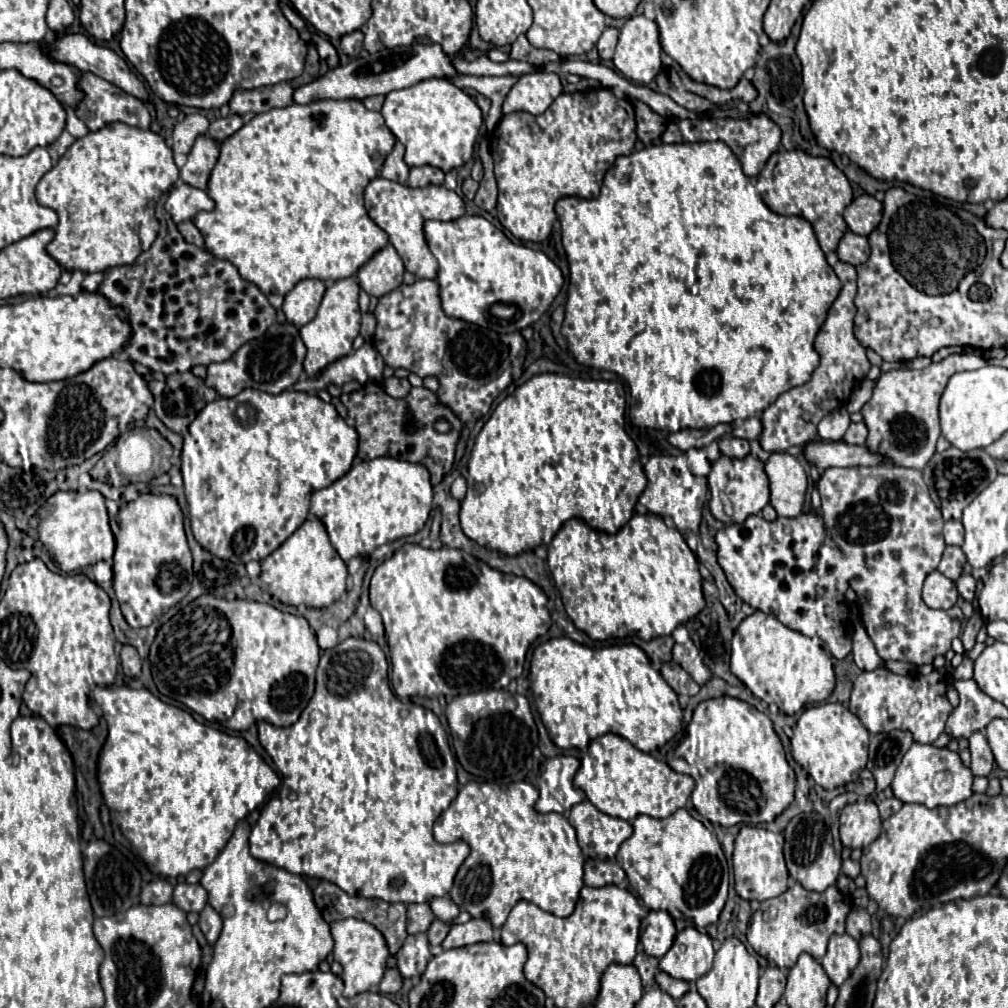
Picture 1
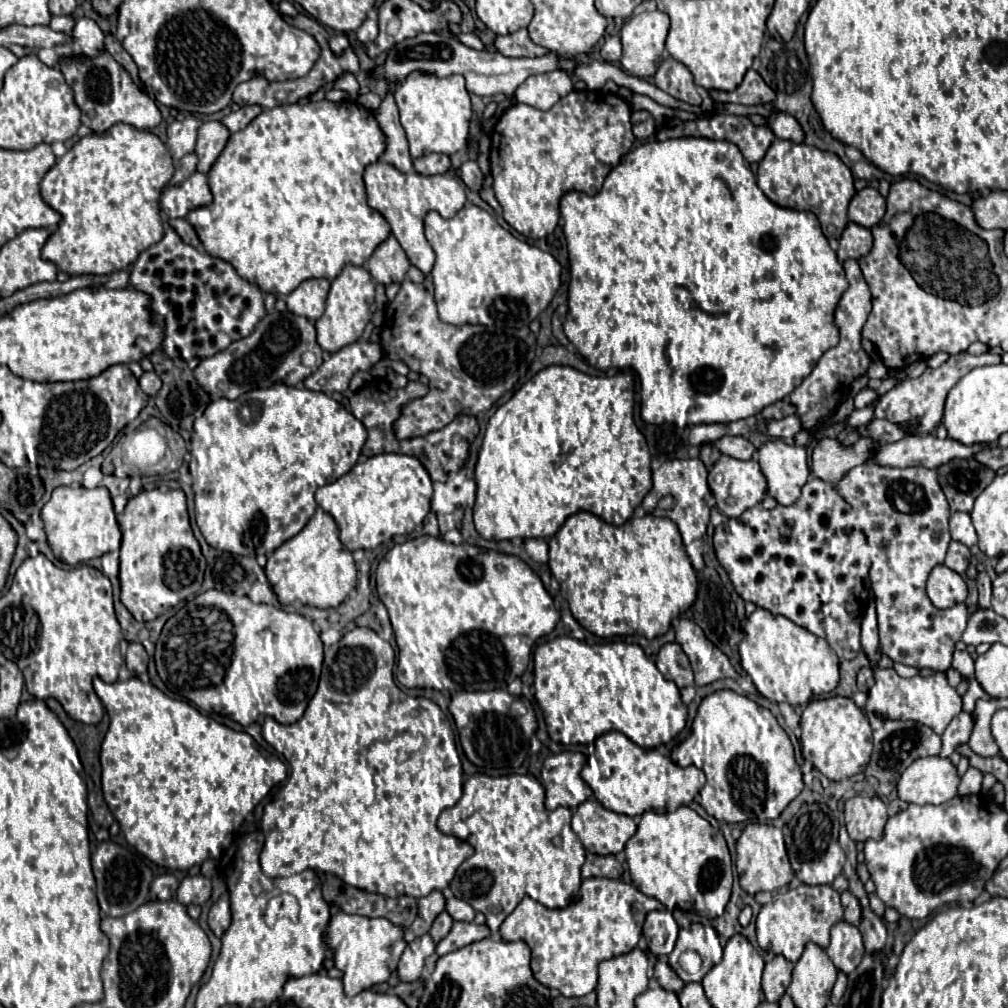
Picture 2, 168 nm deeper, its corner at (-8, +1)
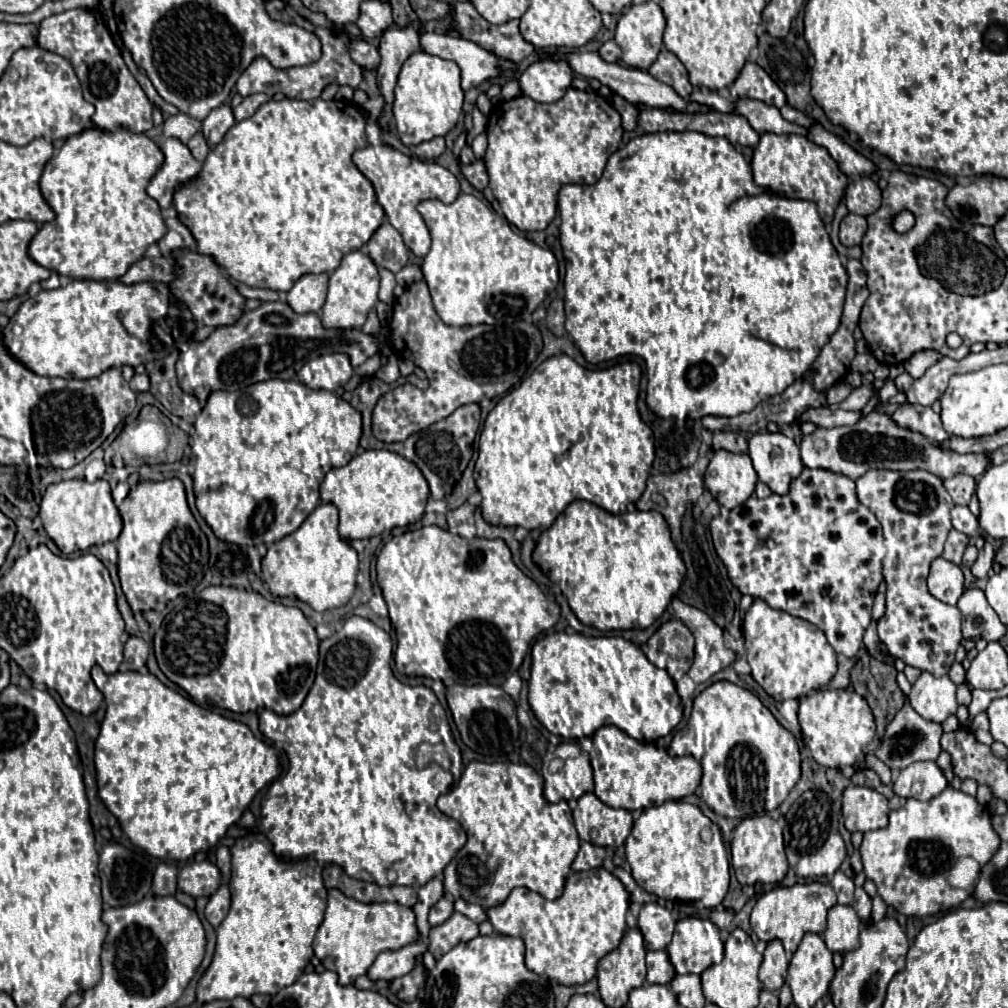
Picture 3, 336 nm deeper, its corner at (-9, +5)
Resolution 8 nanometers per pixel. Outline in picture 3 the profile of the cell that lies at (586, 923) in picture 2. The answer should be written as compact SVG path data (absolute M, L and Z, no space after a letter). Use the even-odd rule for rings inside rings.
M604 867L570 873L564 893L548 901L538 893L516 887L502 905L486 909L490 923L502 935L520 937L526 945L526 967L538 975L556 979L562 985L582 985L596 975L598 961L618 947L626 931L630 895Z

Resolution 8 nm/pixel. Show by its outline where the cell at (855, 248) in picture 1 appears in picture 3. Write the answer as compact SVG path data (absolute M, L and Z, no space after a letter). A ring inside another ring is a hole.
M848 213L848 215L842 219L842 223L840 223L840 241L842 241L842 245L846 245L846 247L860 245L866 229L868 229L866 217Z

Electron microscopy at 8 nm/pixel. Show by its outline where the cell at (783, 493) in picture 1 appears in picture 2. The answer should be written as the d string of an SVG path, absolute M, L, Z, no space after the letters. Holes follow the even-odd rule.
M767 441L759 449L759 465L767 477L769 493L779 505L793 505L801 495L801 487L809 479L807 449L787 445L785 441Z

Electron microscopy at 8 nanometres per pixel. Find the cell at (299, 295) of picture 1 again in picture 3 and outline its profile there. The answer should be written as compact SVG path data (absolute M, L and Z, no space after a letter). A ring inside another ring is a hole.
M328 273L304 275L288 291L288 305L296 313L320 313L328 291Z

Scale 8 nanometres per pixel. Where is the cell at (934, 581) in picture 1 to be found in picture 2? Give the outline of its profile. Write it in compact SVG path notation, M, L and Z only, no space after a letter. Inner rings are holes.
M937 565L927 581L927 595L937 609L947 609L957 603L965 603L967 585L961 575L945 565Z

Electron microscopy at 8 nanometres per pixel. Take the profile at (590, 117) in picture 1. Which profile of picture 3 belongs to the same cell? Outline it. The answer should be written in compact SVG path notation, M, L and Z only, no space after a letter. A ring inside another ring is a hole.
M568 89L556 103L536 103L526 95L502 101L488 115L486 135L488 149L484 155L490 189L498 199L504 217L520 231L542 231L556 217L556 193L564 183L592 185L602 177L608 157L622 141L622 125L618 111L598 93Z

